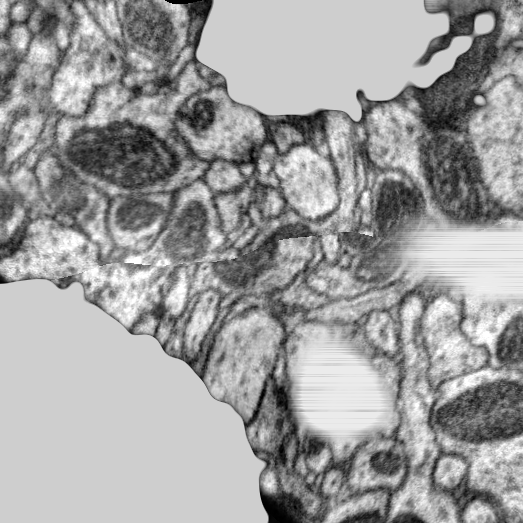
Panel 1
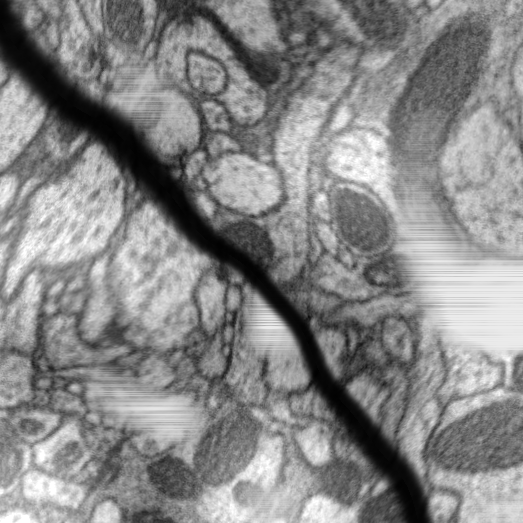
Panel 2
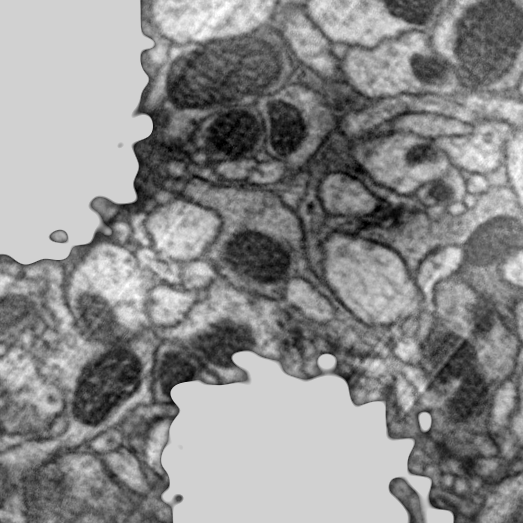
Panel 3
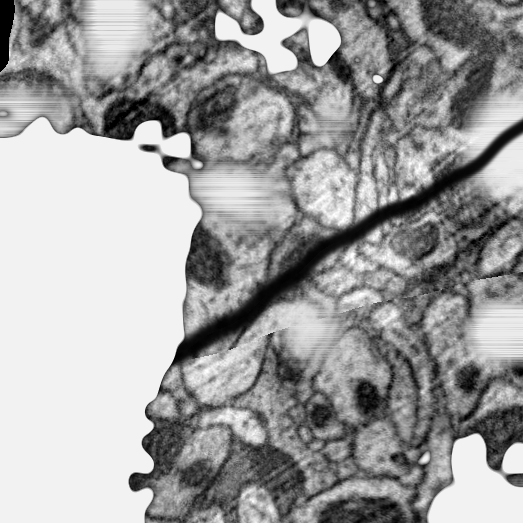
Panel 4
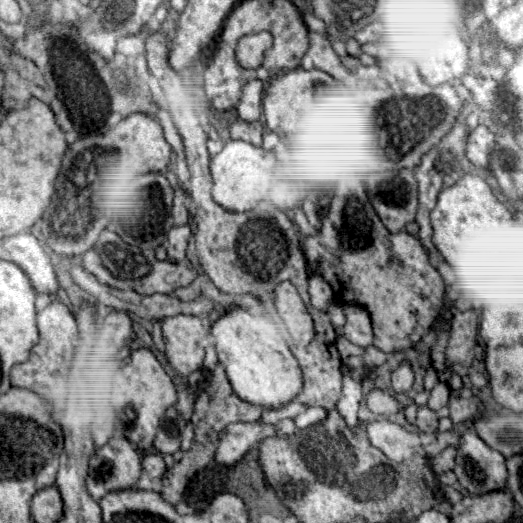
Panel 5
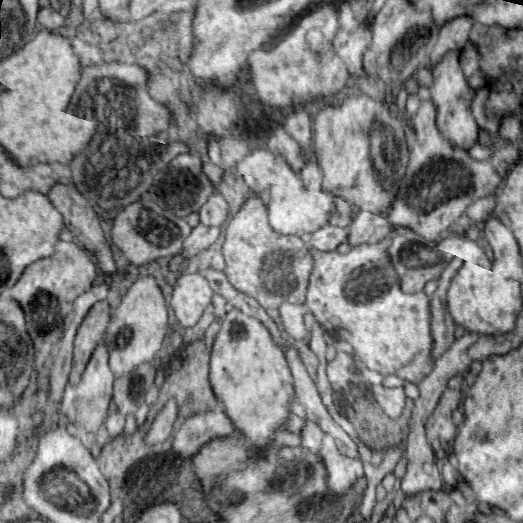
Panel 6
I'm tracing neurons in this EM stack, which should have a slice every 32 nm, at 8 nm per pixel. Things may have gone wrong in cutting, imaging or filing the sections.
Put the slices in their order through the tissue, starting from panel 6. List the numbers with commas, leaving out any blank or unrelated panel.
6, 3, 4, 5, 1, 2

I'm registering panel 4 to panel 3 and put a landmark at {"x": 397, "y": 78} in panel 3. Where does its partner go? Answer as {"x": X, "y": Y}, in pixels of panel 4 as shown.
{"x": 451, "y": 353}

